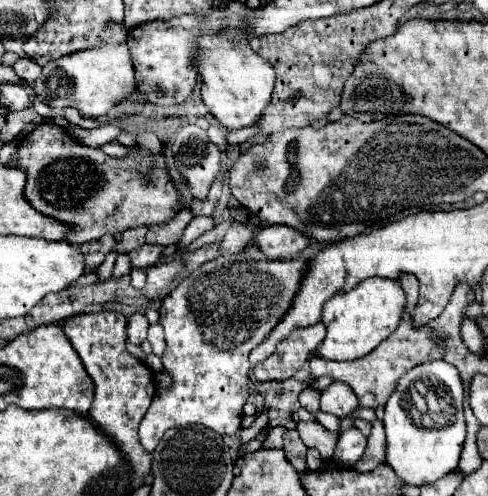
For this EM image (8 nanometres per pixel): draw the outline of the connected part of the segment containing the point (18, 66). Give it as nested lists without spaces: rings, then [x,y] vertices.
[[[19,58],[13,64],[13,70],[17,72],[17,76],[21,76],[25,82],[35,82],[39,78],[41,66],[35,64],[35,60],[27,60],[27,58]]]

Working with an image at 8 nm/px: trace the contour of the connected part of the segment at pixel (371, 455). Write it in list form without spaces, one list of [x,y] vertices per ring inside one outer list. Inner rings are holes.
[[[375,420],[373,430],[371,430],[371,434],[367,438],[367,450],[365,450],[363,458],[353,468],[359,470],[359,472],[375,470],[379,464],[385,462],[385,448],[387,448],[387,442],[385,442],[383,422],[381,420]]]

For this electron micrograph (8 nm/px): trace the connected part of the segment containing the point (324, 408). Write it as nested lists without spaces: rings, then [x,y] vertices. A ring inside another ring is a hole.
[[[333,382],[329,388],[321,392],[321,412],[335,414],[337,418],[351,416],[359,406],[359,400],[351,388],[343,382]]]

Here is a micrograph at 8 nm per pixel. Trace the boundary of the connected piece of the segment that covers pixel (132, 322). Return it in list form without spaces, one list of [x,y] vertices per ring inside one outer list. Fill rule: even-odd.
[[[131,314],[129,316],[129,324],[127,324],[129,342],[135,344],[135,346],[141,346],[141,342],[147,336],[147,328],[149,328],[149,322],[147,322],[145,314]]]

